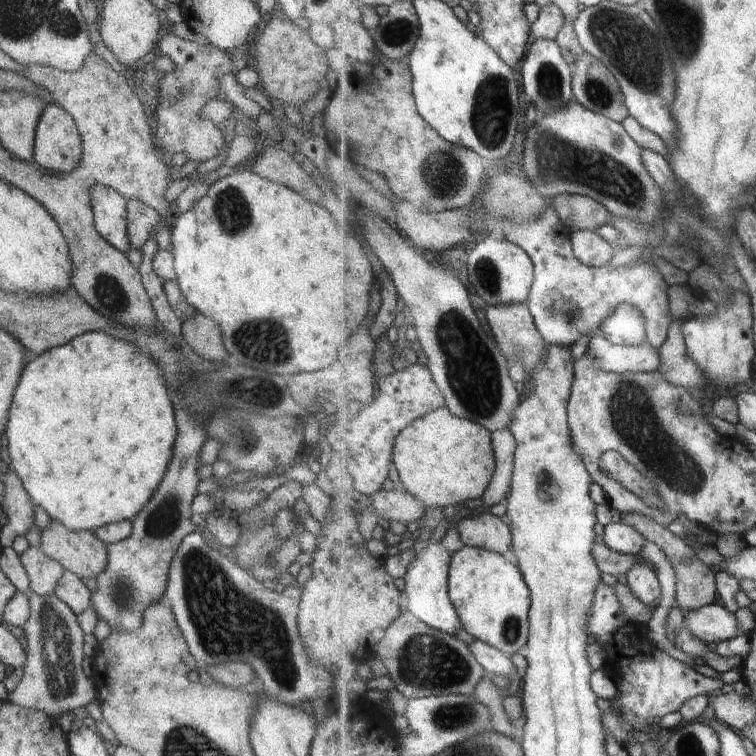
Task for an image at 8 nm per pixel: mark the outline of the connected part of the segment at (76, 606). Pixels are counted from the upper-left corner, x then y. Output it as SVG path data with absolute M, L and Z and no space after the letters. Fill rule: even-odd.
M65 571L60 578L54 594L77 616L92 606L90 590L76 574L69 571Z

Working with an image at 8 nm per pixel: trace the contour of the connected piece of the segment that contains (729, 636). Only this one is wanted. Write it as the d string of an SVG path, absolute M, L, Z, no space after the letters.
M714 603L698 610L685 610L686 626L704 642L719 644L742 636L736 613L724 604Z

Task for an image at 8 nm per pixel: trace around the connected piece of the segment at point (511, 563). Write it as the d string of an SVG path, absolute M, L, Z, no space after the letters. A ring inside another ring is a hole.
M465 545L453 553L451 597L459 607L464 628L475 639L496 646L513 657L525 652L531 636L533 594L515 559L485 548Z

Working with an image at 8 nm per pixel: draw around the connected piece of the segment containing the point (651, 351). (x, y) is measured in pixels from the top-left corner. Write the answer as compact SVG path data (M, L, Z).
M604 334L590 340L587 354L606 372L653 373L662 366L660 349L653 344L620 346L610 342Z

